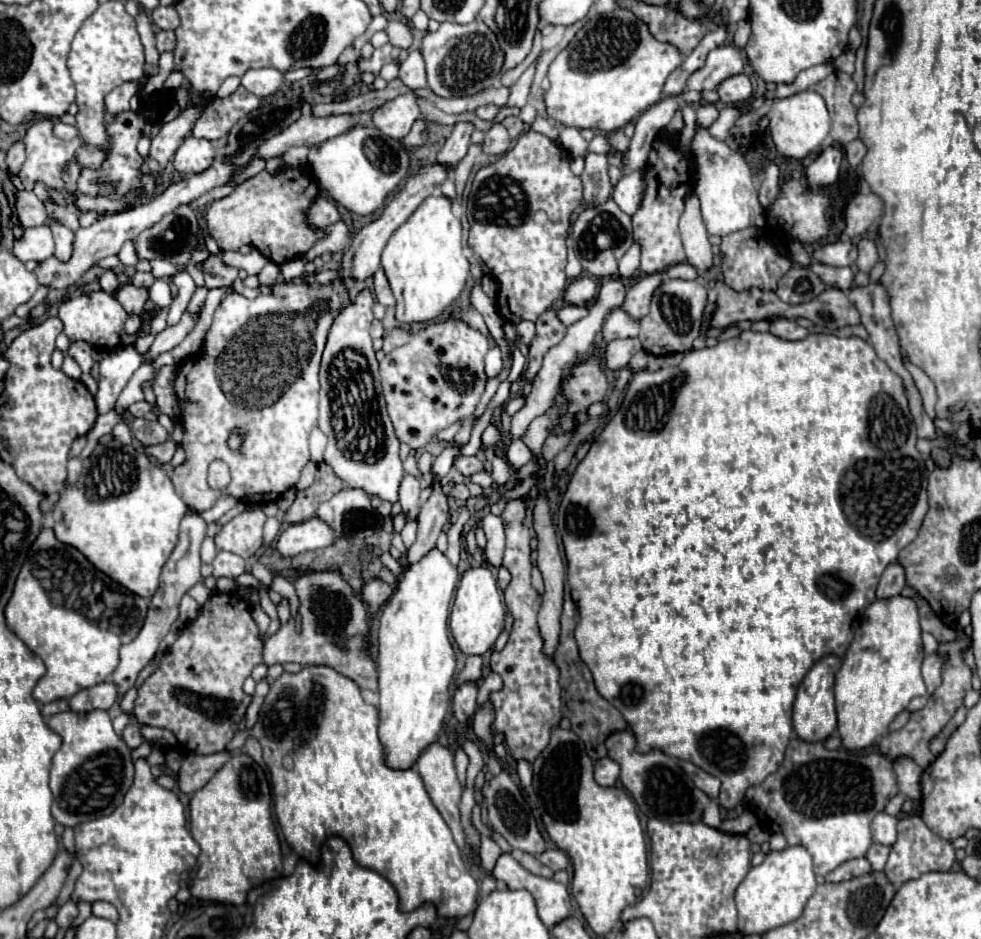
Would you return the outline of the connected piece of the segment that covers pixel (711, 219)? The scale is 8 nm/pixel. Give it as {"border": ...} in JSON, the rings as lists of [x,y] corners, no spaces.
{"border":[[[697,129],[693,137],[693,169],[695,169],[695,187],[701,195],[703,223],[711,235],[729,235],[733,231],[763,225],[763,209],[757,207],[757,189],[753,185],[753,173],[745,163],[743,155],[729,149],[727,143],[715,141],[707,129]]]}

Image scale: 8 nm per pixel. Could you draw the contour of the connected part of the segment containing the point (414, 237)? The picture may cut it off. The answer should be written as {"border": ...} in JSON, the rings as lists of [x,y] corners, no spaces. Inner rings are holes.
{"border":[[[445,195],[427,197],[391,235],[381,255],[381,267],[397,299],[395,317],[399,323],[437,319],[459,297],[469,275],[461,237],[461,221],[453,215],[451,201]]]}

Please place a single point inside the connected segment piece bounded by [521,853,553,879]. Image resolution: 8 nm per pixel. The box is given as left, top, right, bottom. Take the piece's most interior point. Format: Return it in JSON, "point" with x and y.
{"point":[530,862]}

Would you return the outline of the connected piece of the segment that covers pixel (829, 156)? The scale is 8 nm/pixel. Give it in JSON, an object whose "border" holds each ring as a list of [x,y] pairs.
{"border":[[[825,147],[815,161],[805,169],[805,179],[811,189],[821,189],[827,185],[833,185],[839,177],[843,153],[837,147]]]}

